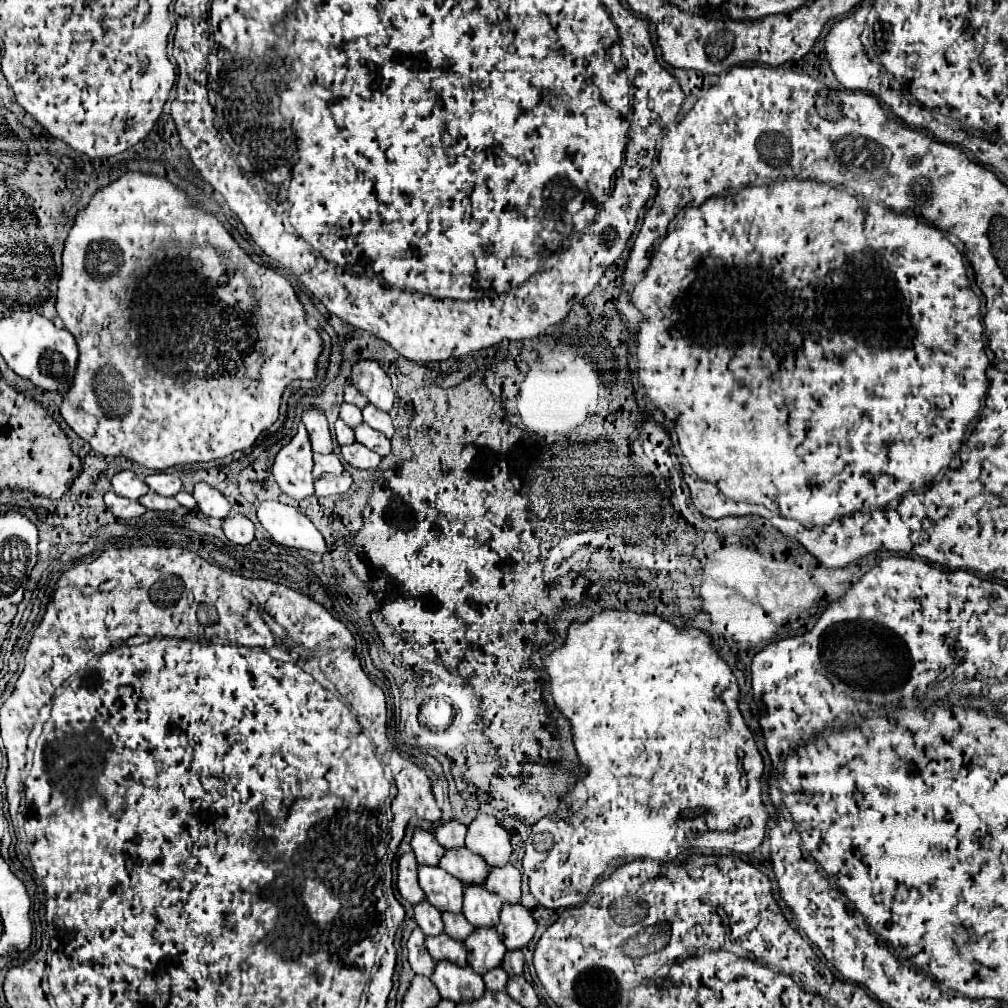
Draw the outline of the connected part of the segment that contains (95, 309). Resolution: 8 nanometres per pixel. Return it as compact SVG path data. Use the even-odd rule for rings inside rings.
M126 172L116 182L104 188L98 188L92 200L88 202L88 206L76 214L74 226L68 232L68 238L64 240L62 270L58 276L56 312L62 318L66 330L74 334L80 350L76 374L60 406L62 418L82 440L86 440L92 446L94 452L104 456L124 456L138 462L140 466L146 466L158 472L174 466L220 460L238 450L250 448L256 442L256 438L278 420L284 388L294 380L316 378L318 356L322 354L322 336L316 328L308 326L304 306L294 294L294 288L290 286L290 282L284 276L276 274L274 270L252 262L252 258L228 234L224 224L212 212L198 208L196 202L184 194L184 190L180 190L178 186L174 186L170 180L162 176L142 174L142 172ZM94 266L116 266L116 270L110 272L108 276L94 278ZM136 314L138 314L136 326L142 326L140 352L136 352L134 344L128 340L128 326L132 324L132 318L136 318ZM108 370L112 370L112 374L116 376L110 376L110 384L104 384L104 372L108 374Z

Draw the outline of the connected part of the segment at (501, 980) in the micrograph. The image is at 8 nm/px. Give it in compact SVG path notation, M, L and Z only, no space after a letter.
M492 968L482 978L484 978L484 984L486 984L488 990L504 990L506 980L508 980L508 976L506 976L506 972L502 968Z

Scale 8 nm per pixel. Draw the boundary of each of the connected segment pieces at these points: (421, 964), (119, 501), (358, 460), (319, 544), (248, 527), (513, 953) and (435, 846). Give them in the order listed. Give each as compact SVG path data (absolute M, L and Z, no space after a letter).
M416 926L414 932L410 934L408 942L406 942L406 948L408 948L408 962L412 966L412 970L416 974L422 974L422 976L430 976L430 972L434 972L434 960L430 958L430 954L426 952L426 946L424 946L424 934L422 930Z
M106 492L104 494L104 502L106 506L112 510L112 514L120 520L130 520L130 518L138 518L146 512L146 508L142 508L142 504L138 500L130 500L124 496L118 496L116 492Z
M358 442L354 446L342 446L342 456L350 466L360 470L372 470L380 464L380 456L376 452L370 452L368 448L362 448L362 444Z
M262 502L258 506L258 520L280 546L302 548L316 554L326 552L326 542L320 530L292 506L280 502Z
M238 514L238 516L228 516L228 518L222 522L222 528L224 528L226 538L228 538L230 542L234 542L234 544L240 544L240 546L250 544L250 542L254 540L254 532L256 532L254 524L252 524L246 516L242 516L242 514Z
M508 950L504 954L502 968L508 972L508 976L522 974L522 970L524 970L524 954L520 950Z
M424 828L414 830L412 850L414 850L416 860L420 864L430 864L430 866L436 866L438 860L442 858L442 852L444 852L444 848L436 842L434 834L430 830L424 830Z

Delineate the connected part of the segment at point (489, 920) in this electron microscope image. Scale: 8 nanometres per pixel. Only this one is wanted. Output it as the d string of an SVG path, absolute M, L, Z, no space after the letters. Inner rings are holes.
M466 884L464 886L464 906L462 914L472 926L490 926L498 924L498 912L502 908L502 898L484 888L484 884Z

